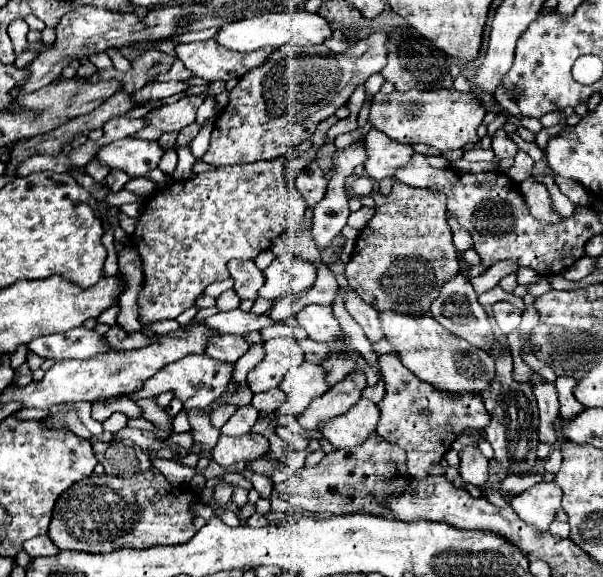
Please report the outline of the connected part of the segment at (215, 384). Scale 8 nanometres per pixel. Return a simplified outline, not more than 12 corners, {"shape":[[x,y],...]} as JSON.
{"shape":[[186,356],[164,366],[136,398],[172,390],[184,408],[175,433],[190,428],[187,409],[216,400],[232,366],[208,356]]}

